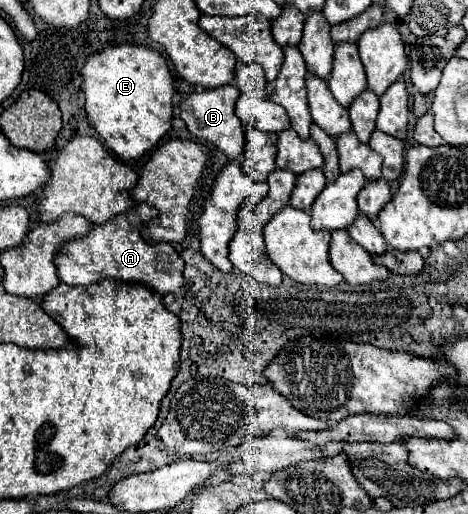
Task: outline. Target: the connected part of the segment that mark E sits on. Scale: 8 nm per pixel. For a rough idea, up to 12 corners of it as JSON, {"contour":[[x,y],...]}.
{"contour":[[160,52],[90,54],[84,110],[118,158],[170,130],[174,86]]}

